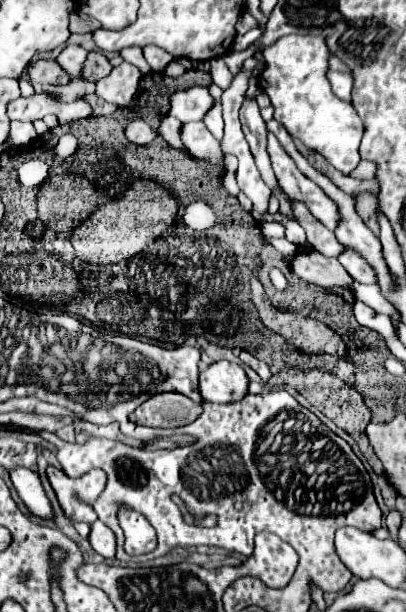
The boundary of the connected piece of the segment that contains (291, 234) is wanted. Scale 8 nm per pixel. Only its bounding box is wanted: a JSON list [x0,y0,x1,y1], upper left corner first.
[261,210,306,244]

